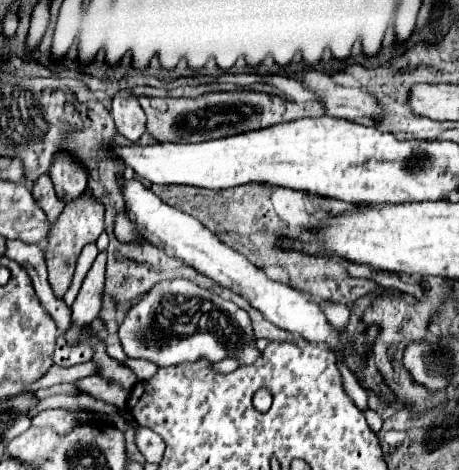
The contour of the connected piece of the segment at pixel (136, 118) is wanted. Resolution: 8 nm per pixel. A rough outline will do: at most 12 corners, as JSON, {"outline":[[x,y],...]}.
{"outline":[[129,90],[113,96],[117,132],[137,142],[145,114]]}

